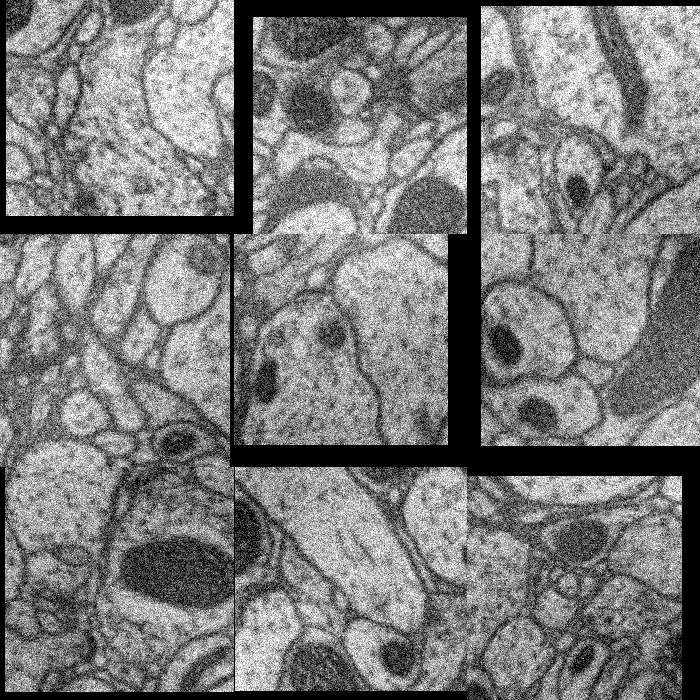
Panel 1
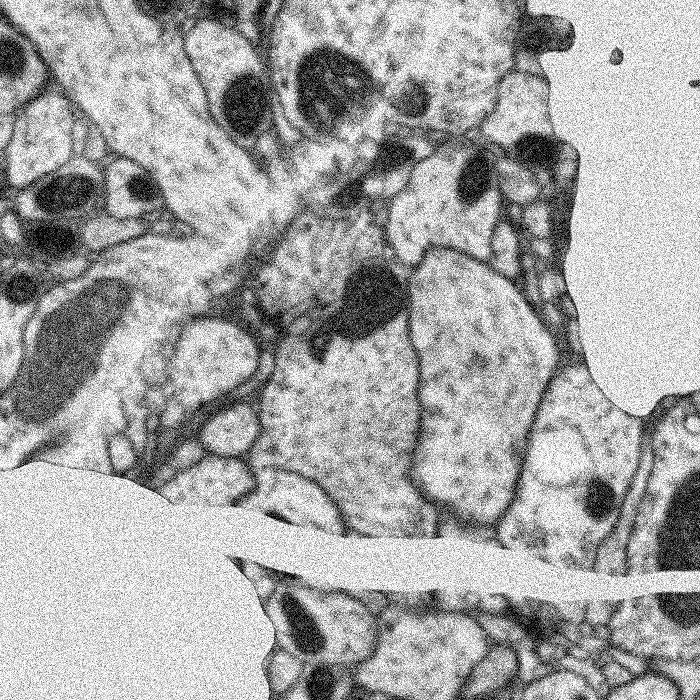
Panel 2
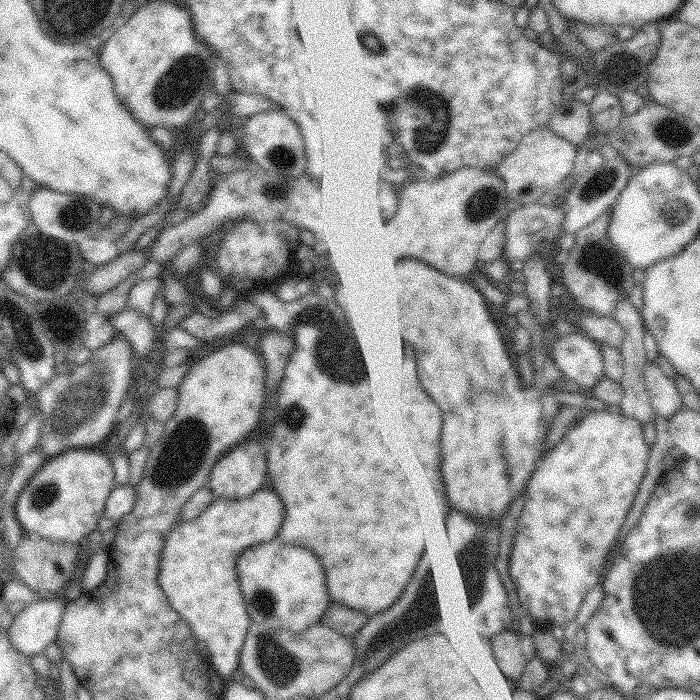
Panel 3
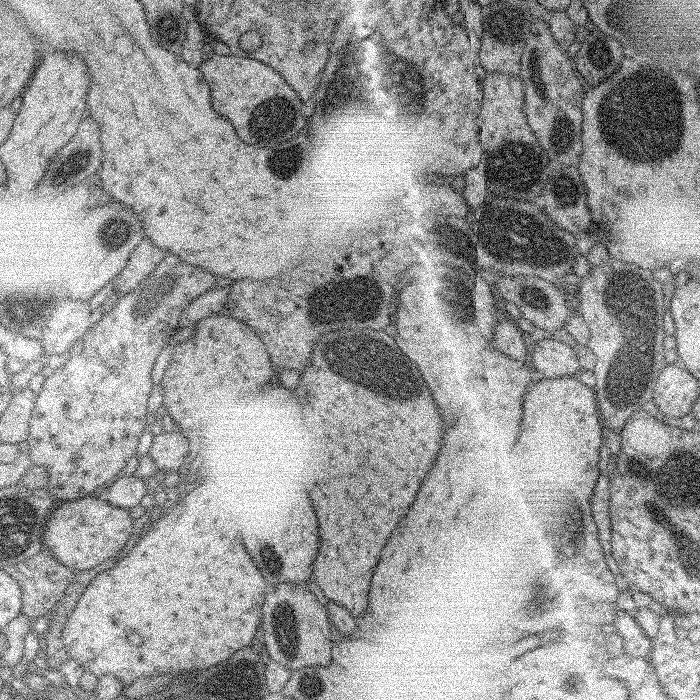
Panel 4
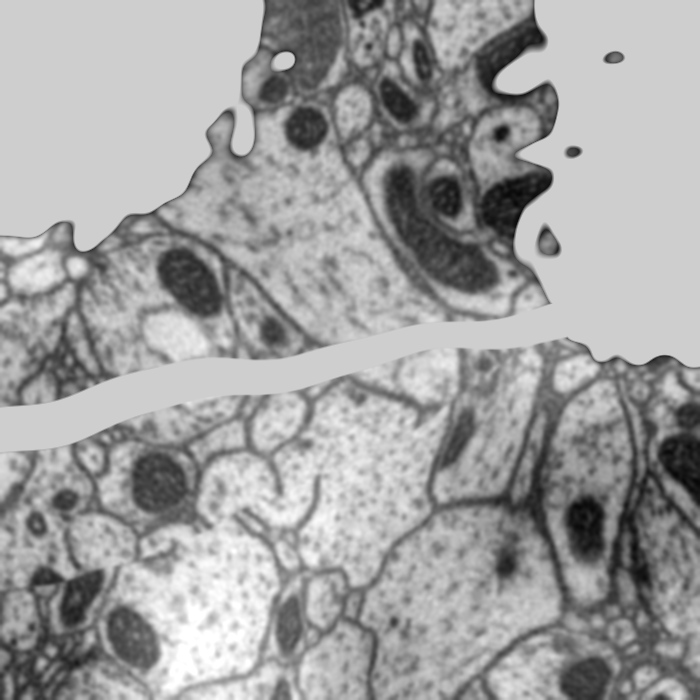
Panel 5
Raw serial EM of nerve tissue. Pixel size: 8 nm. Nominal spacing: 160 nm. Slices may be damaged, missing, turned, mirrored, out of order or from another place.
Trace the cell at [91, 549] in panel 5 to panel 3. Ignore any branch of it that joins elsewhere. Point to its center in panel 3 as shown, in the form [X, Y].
[64, 499]

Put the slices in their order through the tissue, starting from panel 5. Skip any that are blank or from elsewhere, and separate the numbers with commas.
5, 4, 2, 3, 1

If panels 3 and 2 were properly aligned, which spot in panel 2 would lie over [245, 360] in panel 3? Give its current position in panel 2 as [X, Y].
[246, 342]

